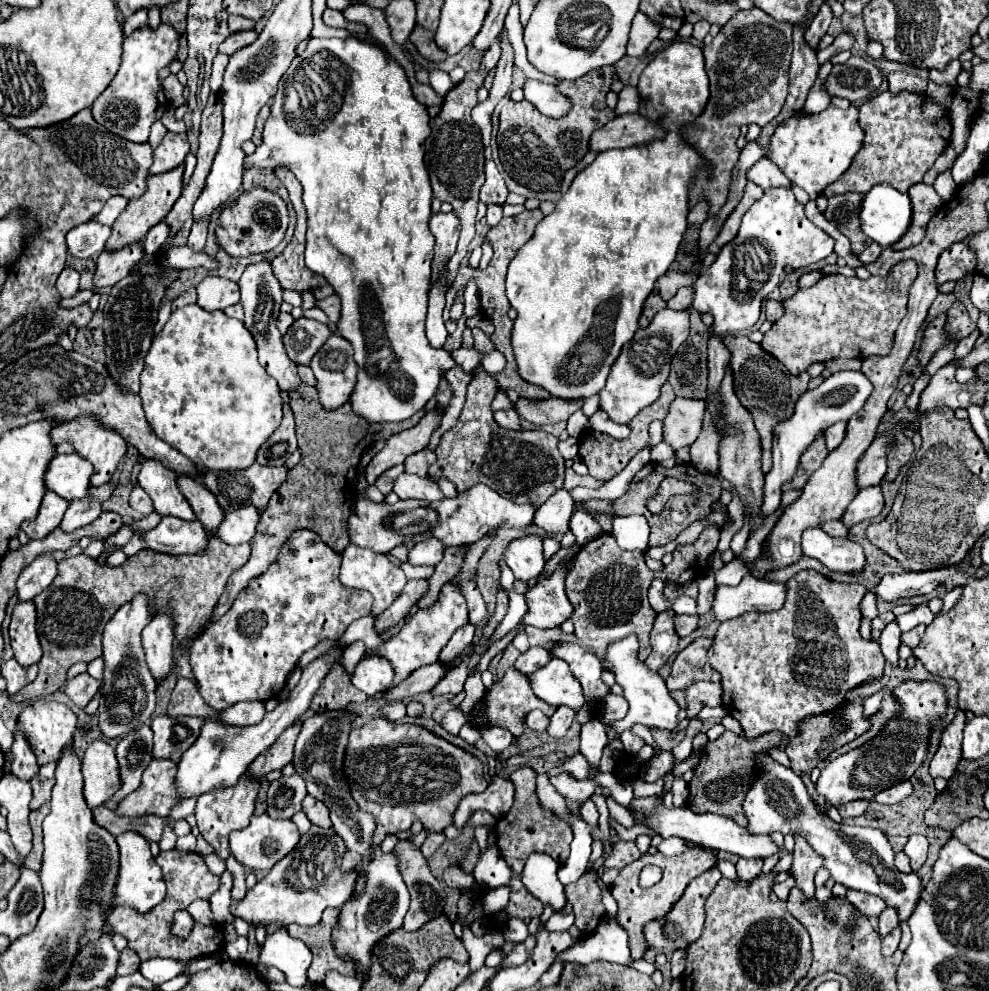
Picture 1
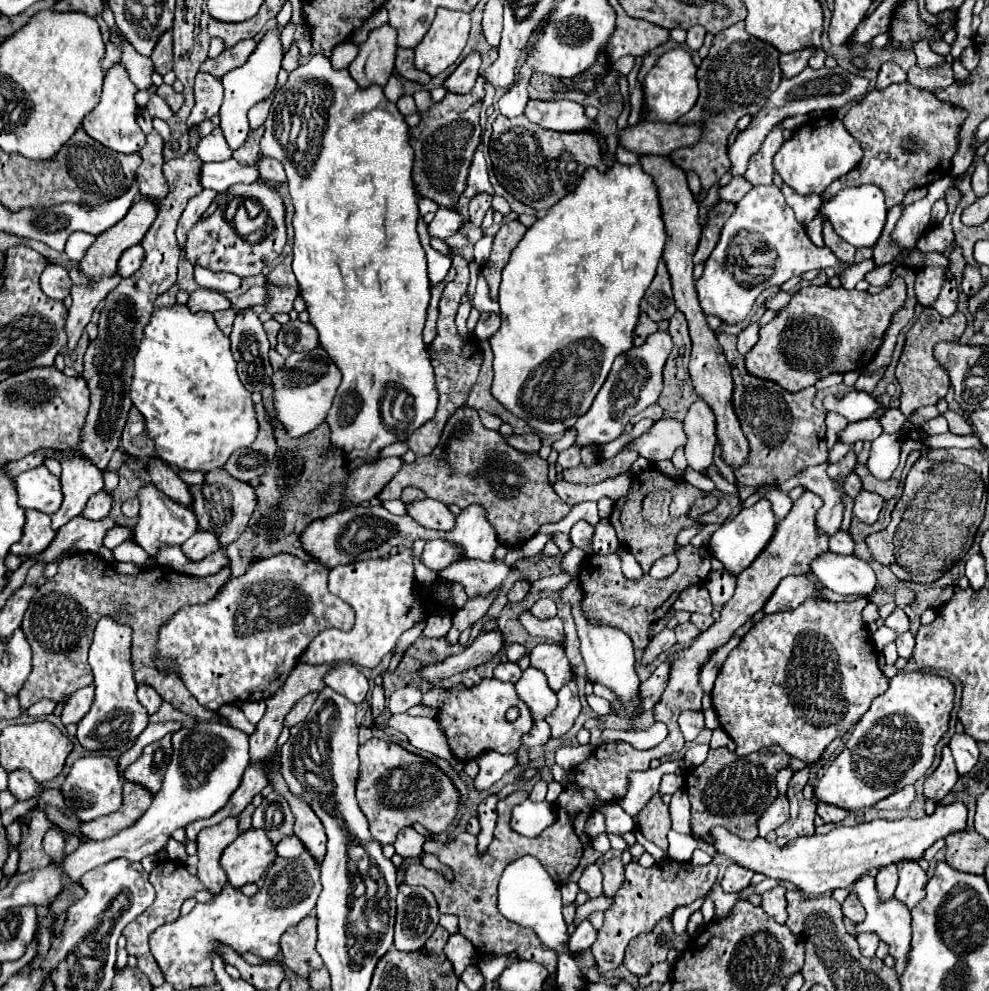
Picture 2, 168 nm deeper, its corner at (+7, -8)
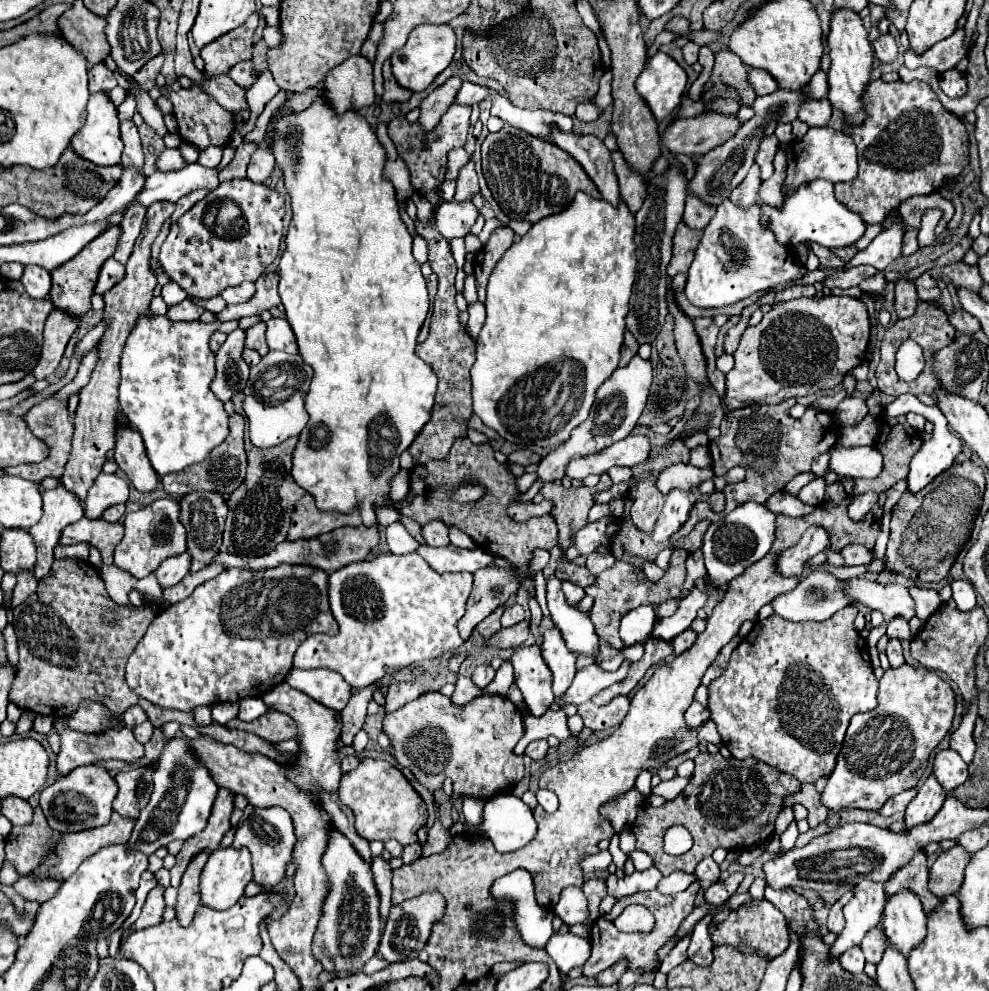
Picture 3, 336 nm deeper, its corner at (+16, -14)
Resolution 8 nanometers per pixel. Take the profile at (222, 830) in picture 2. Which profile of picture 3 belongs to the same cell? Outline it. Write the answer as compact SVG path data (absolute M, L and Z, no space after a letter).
M200 852L186 868L182 882L178 886L178 900L176 900L174 910L176 910L176 918L178 918L180 926L188 926L192 922L196 908L200 906L198 878L200 878L200 872L202 872L206 860L208 860L208 852Z

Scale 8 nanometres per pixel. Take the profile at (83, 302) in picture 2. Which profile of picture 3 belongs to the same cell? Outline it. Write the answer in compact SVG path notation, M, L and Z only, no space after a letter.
M60 310L50 312L50 316L46 318L46 324L44 324L44 344L42 344L40 360L38 360L36 368L30 372L36 380L44 380L50 374L54 374L54 370L58 368L60 358L64 354L64 348L76 328L78 328L76 318L72 318Z

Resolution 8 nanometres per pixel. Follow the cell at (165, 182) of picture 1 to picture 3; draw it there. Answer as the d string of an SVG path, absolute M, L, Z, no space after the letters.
M108 228L104 234L100 234L96 240L92 240L76 258L70 258L64 266L58 266L56 270L50 272L52 276L52 290L50 290L50 300L56 310L64 310L66 314L72 314L74 318L84 316L90 310L90 296L94 294L94 286L98 280L100 266L104 264L106 258L110 258L116 250L116 240L120 236L120 228Z

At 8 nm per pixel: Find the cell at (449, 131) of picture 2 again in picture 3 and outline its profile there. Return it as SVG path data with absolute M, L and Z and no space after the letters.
M452 104L448 108L448 112L442 116L440 124L430 134L422 134L420 124L408 124L404 116L398 116L388 124L388 136L392 138L400 158L406 162L406 166L408 166L408 170L412 174L414 190L418 190L418 192L434 190L444 182L442 178L444 178L444 170L446 170L448 150L466 144L468 126L470 126L470 110L472 110L470 106Z

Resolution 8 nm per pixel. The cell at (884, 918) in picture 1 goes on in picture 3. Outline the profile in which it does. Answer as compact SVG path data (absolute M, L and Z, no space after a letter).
M854 946L852 950L846 950L840 956L840 966L844 966L844 970L848 970L850 974L860 974L864 970L864 954L862 954L860 946Z

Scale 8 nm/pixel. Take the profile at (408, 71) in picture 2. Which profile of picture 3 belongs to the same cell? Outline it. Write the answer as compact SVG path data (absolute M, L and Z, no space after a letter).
M384 62L384 66L382 66L382 76L384 76L384 94L382 94L382 100L384 100L384 102L390 104L390 102L406 102L406 100L410 100L412 92L406 90L406 88L402 88L402 86L394 80L392 70L390 70L390 62Z

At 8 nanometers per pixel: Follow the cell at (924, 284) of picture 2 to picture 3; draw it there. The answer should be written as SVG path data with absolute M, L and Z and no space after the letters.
M896 280L894 288L894 308L898 318L908 318L914 314L918 304L918 294L916 288L910 280Z

